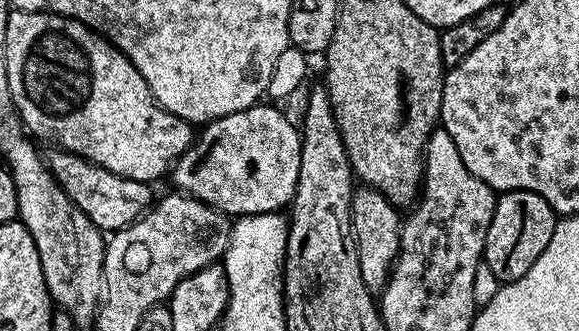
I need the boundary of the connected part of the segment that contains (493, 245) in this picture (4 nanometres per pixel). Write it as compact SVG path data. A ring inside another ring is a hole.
M507 190L499 193L496 212L492 212L492 224L488 224L486 247L482 253L484 264L492 268L492 276L496 276L502 284L520 280L520 276L524 276L524 272L528 272L528 268L532 268L532 264L540 260L540 252L548 248L548 240L552 240L555 221L554 209L550 207L548 200L544 200L544 196L531 190Z

